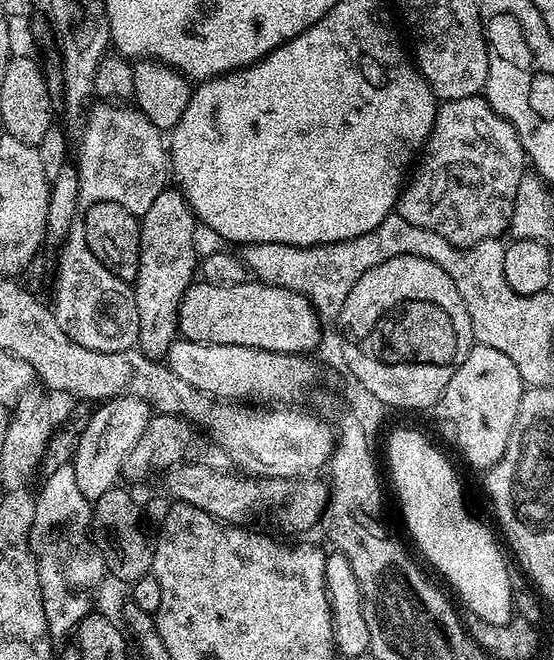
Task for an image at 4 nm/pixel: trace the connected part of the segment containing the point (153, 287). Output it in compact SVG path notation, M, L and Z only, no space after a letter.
M172 186L158 194L140 220L140 261L133 292L138 304L138 348L152 360L164 358L170 345L178 339L180 303L198 272L198 255L192 245L196 228L197 218L183 192Z

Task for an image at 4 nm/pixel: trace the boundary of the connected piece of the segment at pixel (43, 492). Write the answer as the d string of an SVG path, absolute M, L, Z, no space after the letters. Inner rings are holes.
M73 463L58 465L37 491L34 526L30 542L39 567L48 633L54 642L71 635L80 620L93 611L94 596L106 578L104 559L94 550L91 539L91 501L80 492Z

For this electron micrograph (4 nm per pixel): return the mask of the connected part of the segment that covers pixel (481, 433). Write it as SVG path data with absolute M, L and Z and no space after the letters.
M476 344L466 362L454 370L454 378L446 382L446 390L434 405L436 420L444 436L452 435L458 451L472 468L487 470L499 463L506 454L508 443L516 431L526 385L518 366L494 350L494 346Z

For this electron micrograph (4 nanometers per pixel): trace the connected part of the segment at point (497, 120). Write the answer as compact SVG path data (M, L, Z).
M483 95L443 101L437 107L436 121L422 155L420 165L419 160L415 165L416 177L413 180L411 177L398 201L398 214L406 222L414 222L422 230L434 230L434 234L442 234L446 242L459 248L473 248L478 242L495 240L509 231L516 196L522 192L520 183L524 180L526 157L512 123L498 115Z

